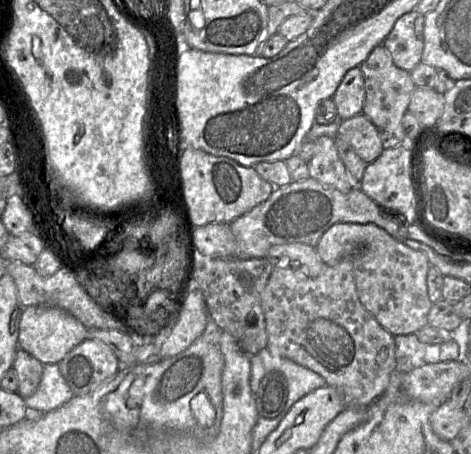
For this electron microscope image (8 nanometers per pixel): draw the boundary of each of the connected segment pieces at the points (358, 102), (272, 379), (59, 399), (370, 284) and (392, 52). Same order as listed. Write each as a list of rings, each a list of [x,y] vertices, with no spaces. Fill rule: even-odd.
[[[361,68],[348,70],[332,97],[339,120],[362,113],[365,99],[364,77]]]
[[[267,371],[255,394],[259,417],[271,419],[278,416],[285,407],[287,398],[288,386],[283,373]]]
[[[58,364],[44,365],[36,392],[24,398],[30,412],[47,413],[68,403],[75,396],[63,378]]]
[[[355,223],[332,225],[320,237],[315,250],[322,262],[329,267],[337,265],[342,257],[352,261],[355,286],[361,303],[377,322],[394,337],[415,334],[429,325],[428,314],[432,303],[428,297],[427,273],[430,264],[423,252],[409,248],[374,224]]]
[[[412,10],[402,15],[381,44],[393,62],[408,72],[421,62],[424,49],[425,15]]]

